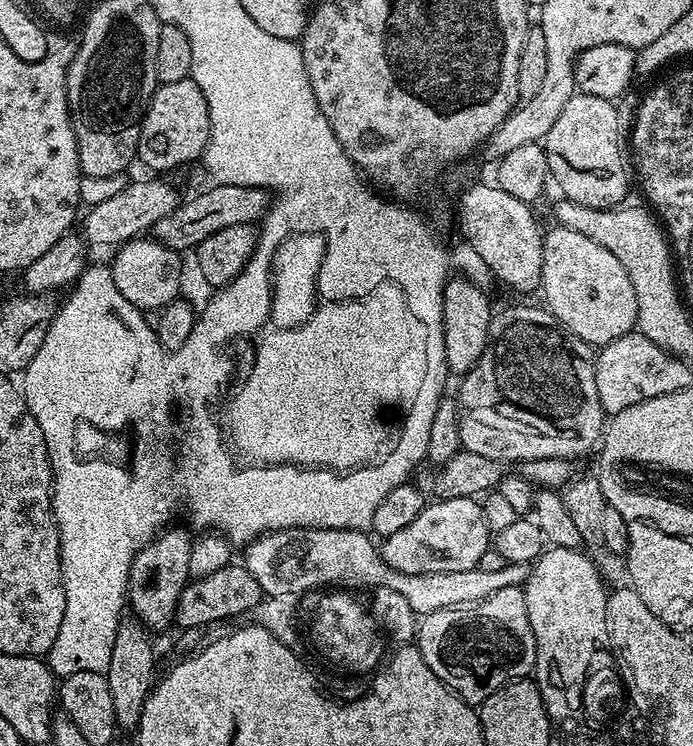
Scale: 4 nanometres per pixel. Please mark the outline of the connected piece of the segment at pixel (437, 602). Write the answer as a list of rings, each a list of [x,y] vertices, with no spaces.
[[[287,528],[277,532],[266,532],[253,540],[243,549],[244,567],[254,574],[258,586],[262,586],[265,596],[277,596],[278,594],[290,594],[299,597],[300,592],[308,592],[311,588],[324,588],[327,584],[336,590],[356,590],[352,588],[368,588],[375,590],[385,588],[395,590],[406,598],[410,610],[414,610],[417,617],[426,614],[434,614],[434,610],[443,608],[463,608],[482,602],[490,598],[490,594],[498,594],[498,590],[506,590],[506,586],[521,587],[528,579],[530,571],[527,564],[507,564],[502,570],[482,570],[479,566],[470,570],[450,570],[449,572],[431,572],[430,574],[402,574],[402,570],[394,570],[384,557],[380,555],[377,541],[367,531],[355,532],[354,530],[330,530],[329,528]]]

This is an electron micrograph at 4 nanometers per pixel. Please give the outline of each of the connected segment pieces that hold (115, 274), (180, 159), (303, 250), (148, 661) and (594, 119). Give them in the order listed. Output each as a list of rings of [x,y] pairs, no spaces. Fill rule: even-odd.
[[[154,238],[128,240],[115,249],[116,257],[110,261],[114,286],[122,293],[122,298],[135,308],[162,309],[181,295],[180,260],[181,253],[167,248]]]
[[[191,78],[182,82],[160,84],[152,96],[152,101],[144,111],[144,122],[140,125],[140,141],[136,147],[139,163],[144,163],[152,174],[168,174],[171,168],[180,168],[183,164],[192,164],[201,159],[212,133],[210,110],[204,92],[198,88]]]
[[[305,232],[286,239],[276,248],[273,264],[272,304],[269,321],[275,329],[296,328],[309,320],[318,307],[317,275],[325,258],[323,233]]]
[[[135,618],[121,619],[118,634],[114,634],[114,650],[110,650],[110,666],[106,673],[110,682],[110,694],[114,701],[114,718],[117,729],[139,729],[146,698],[157,679],[156,652],[152,649],[149,629]]]
[[[580,92],[566,102],[558,122],[544,135],[548,175],[564,191],[563,199],[591,208],[614,208],[627,201],[628,191],[634,188],[634,165],[630,132],[616,106],[606,98]]]

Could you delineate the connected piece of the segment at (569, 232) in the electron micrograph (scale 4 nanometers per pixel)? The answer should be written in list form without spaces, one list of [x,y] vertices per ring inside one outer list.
[[[552,226],[543,233],[544,253],[542,254],[542,272],[539,287],[544,290],[543,303],[547,311],[555,316],[567,332],[577,336],[582,344],[603,346],[622,338],[636,328],[636,295],[634,286],[622,266],[622,262],[606,246],[598,246],[594,238],[586,238],[573,228]]]

